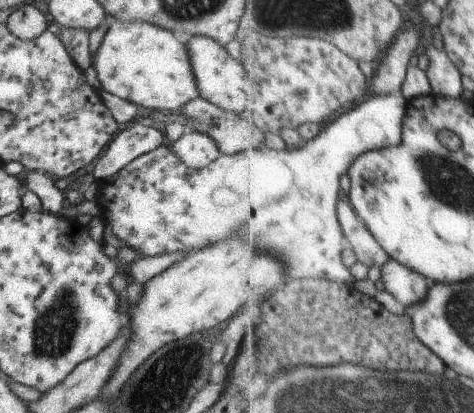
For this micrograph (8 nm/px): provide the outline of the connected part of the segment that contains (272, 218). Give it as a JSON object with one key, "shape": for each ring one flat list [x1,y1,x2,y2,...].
{"shape":[[391,93,388,95,375,95,375,96,369,96,369,98,366,101,363,101,360,105,358,105,357,108,354,108,353,110,349,111,348,113,345,113,345,116,340,116,337,120,334,120,333,122,329,123,321,130,321,132,310,141,306,141,303,146,301,147,289,147,284,146,279,143,270,142,266,146,263,146,262,148,256,149,255,151,253,149,247,149,246,151,241,151,232,155,219,155,215,160,212,160,211,163,207,164,206,167,198,168,197,170,193,170,190,168,187,168,178,158,174,155,172,152,172,149,167,149,166,145,159,145,157,148,154,148,153,150,150,150,149,152,137,155,134,159,131,159,131,162,128,162,126,165,123,165,121,168,117,169,110,177,104,178,104,180,97,179,95,183,96,189,98,190,98,193,96,194,96,204,100,205,103,211,102,219,103,226,106,225,111,228,111,232,113,233,113,236,117,238,117,240,121,240,123,244,125,244,127,247,130,247,134,249,135,251,139,252,139,254,143,254,144,257,156,257,157,255,162,255,165,253,190,253,199,249,202,249,203,247,208,247,209,245,214,245,215,243,221,242,223,239,227,239,229,237,237,236,238,232,241,230,241,226,245,224,245,232,253,232,253,220,255,220,255,230,259,232,259,234,255,234,257,238,260,238,260,244,263,245,263,248,266,249,266,252,271,256,277,256,277,259,280,262,283,262,285,266,287,266,287,274,286,278,289,278,289,280,293,280,294,278,323,278,323,280,330,280,331,282,336,283,345,283,347,286,353,286,352,284,355,282,356,278,353,276,353,273,351,272,350,267,345,266,345,262,343,262,343,249,347,246,347,240,346,236,344,235,344,229,342,228,342,224,340,223,339,219,339,212,338,212,338,201,339,200,339,190,341,190,341,186,339,186,339,178,343,176,343,174,348,174,349,170,352,168,352,164,356,162,357,159,360,158,361,155,366,153,367,151,372,151,375,149,390,147,390,146,397,146,398,144,402,143,402,136,404,135,404,116,407,115,407,110,409,108,409,100,403,96,403,94,399,93]]}

